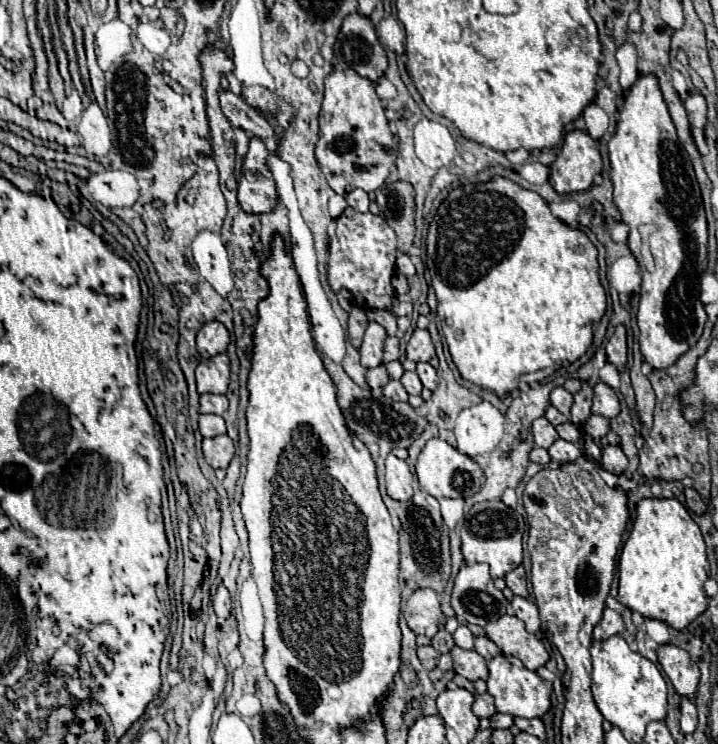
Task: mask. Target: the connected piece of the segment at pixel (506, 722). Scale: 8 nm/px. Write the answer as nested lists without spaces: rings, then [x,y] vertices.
[[[496,712],[494,714],[494,718],[490,718],[490,728],[510,728],[514,724],[514,716],[510,716],[510,714],[500,714],[500,712]]]

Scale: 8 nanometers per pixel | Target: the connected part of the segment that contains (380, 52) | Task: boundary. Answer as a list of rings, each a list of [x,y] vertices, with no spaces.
[[[358,12],[344,18],[334,44],[332,64],[336,70],[354,68],[360,76],[366,76],[372,82],[384,74],[388,60],[370,18],[362,18]]]

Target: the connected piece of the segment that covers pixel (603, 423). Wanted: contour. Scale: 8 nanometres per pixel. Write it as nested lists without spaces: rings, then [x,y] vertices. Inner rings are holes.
[[[590,414],[590,418],[586,420],[586,426],[582,426],[580,432],[586,434],[586,438],[594,438],[594,442],[598,442],[602,436],[606,436],[610,432],[610,424],[606,418],[602,418],[598,414]]]

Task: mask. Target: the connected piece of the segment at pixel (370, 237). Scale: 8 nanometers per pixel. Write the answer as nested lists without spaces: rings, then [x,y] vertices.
[[[346,208],[340,218],[336,218],[336,232],[330,238],[328,248],[328,284],[334,292],[346,288],[352,296],[356,306],[364,310],[374,308],[390,308],[394,300],[392,288],[392,268],[396,262],[396,234],[386,224],[382,216],[372,212],[358,212],[354,208]]]

